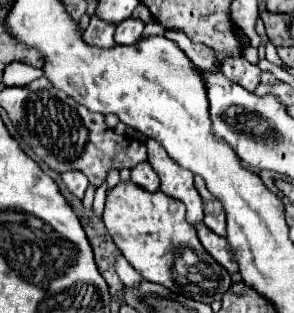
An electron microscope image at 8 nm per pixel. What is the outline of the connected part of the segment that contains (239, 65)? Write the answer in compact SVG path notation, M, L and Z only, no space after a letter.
M226 56L220 70L226 78L234 80L236 84L244 86L246 90L254 90L260 82L260 68L256 64L250 64L244 56Z

